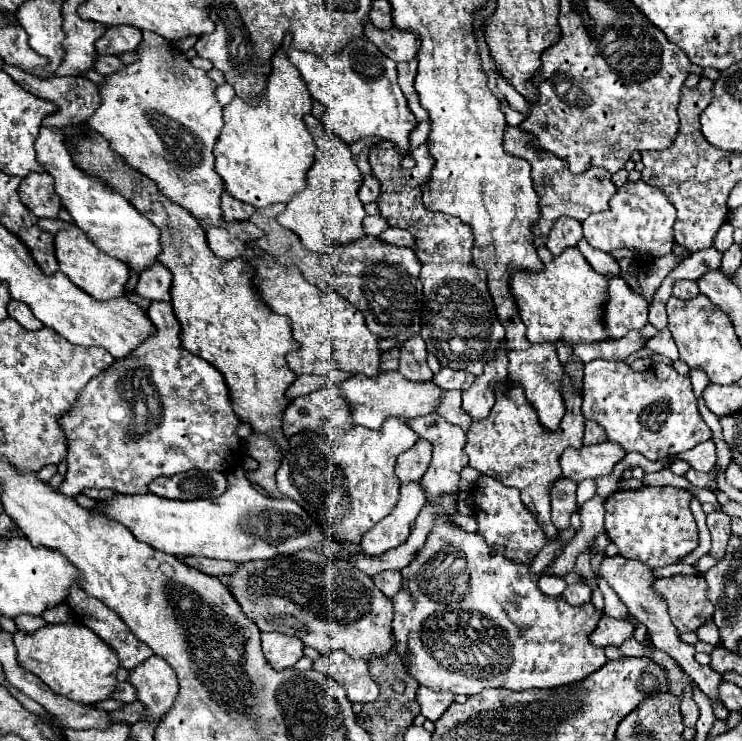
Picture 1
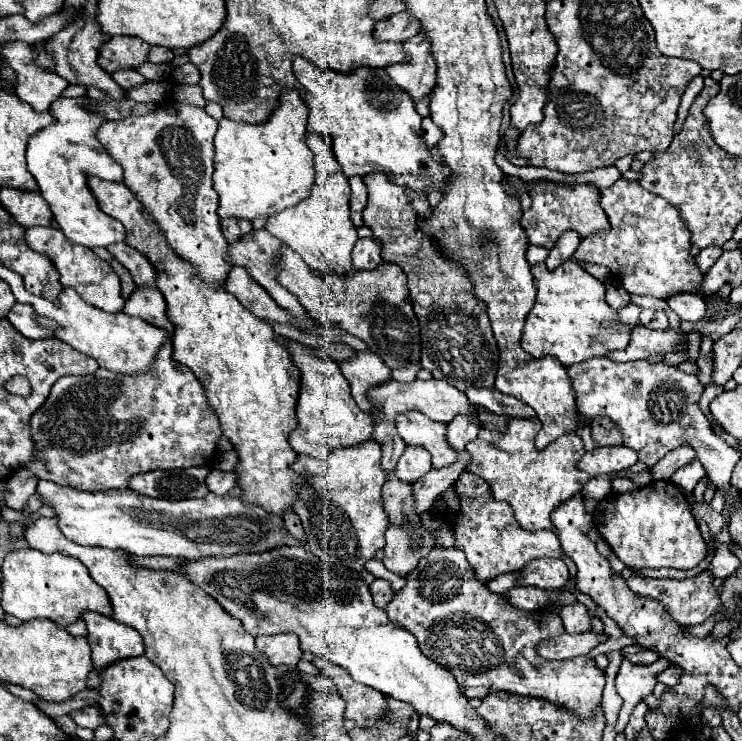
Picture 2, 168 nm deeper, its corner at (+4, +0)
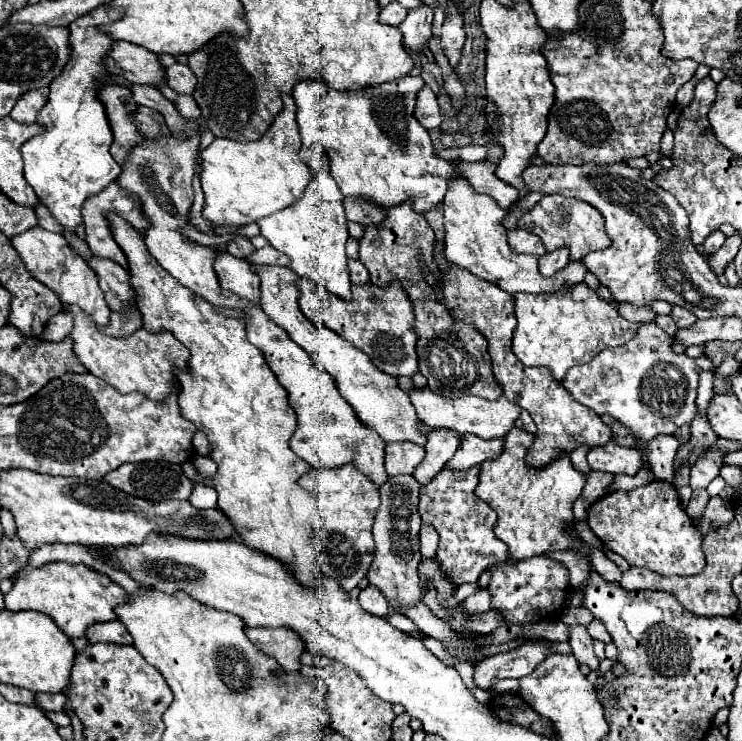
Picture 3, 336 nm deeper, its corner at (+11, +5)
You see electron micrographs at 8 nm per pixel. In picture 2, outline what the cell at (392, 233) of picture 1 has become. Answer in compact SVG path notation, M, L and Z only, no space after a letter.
M361 238L353 248L353 270L373 270L381 262L381 244L375 238Z

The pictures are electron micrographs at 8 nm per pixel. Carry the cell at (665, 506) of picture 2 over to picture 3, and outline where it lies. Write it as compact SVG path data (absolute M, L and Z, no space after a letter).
M652 481L652 483L632 489L632 491L612 491L588 509L586 521L588 521L590 529L596 533L596 537L600 537L602 543L610 551L624 557L632 567L646 567L664 577L672 577L672 575L684 577L684 575L702 573L702 569L706 565L704 553L700 547L702 535L700 535L698 527L694 525L694 521L688 517L688 513L682 509L676 487L666 481Z

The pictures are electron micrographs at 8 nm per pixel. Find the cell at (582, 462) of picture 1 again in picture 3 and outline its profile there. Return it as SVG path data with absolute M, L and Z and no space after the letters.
M608 443L604 447L594 447L588 451L588 463L592 471L608 471L614 475L636 475L642 465L642 453L618 443Z

